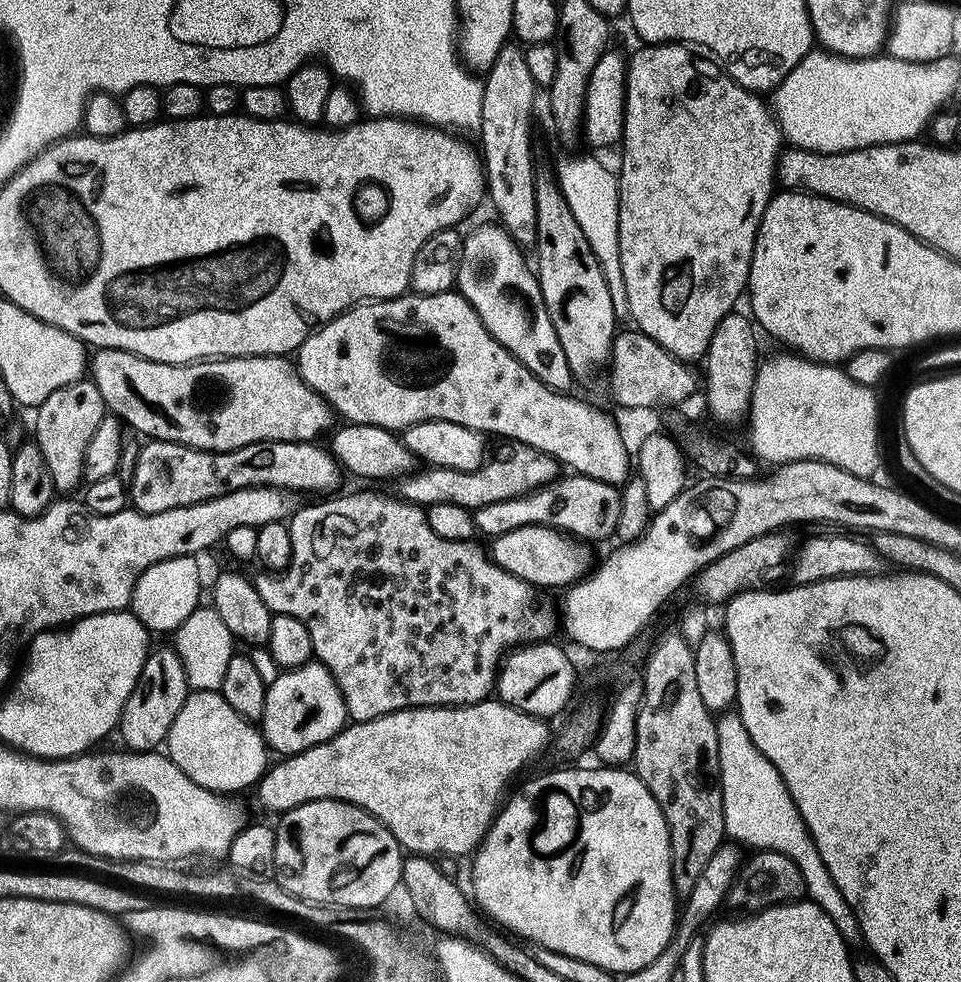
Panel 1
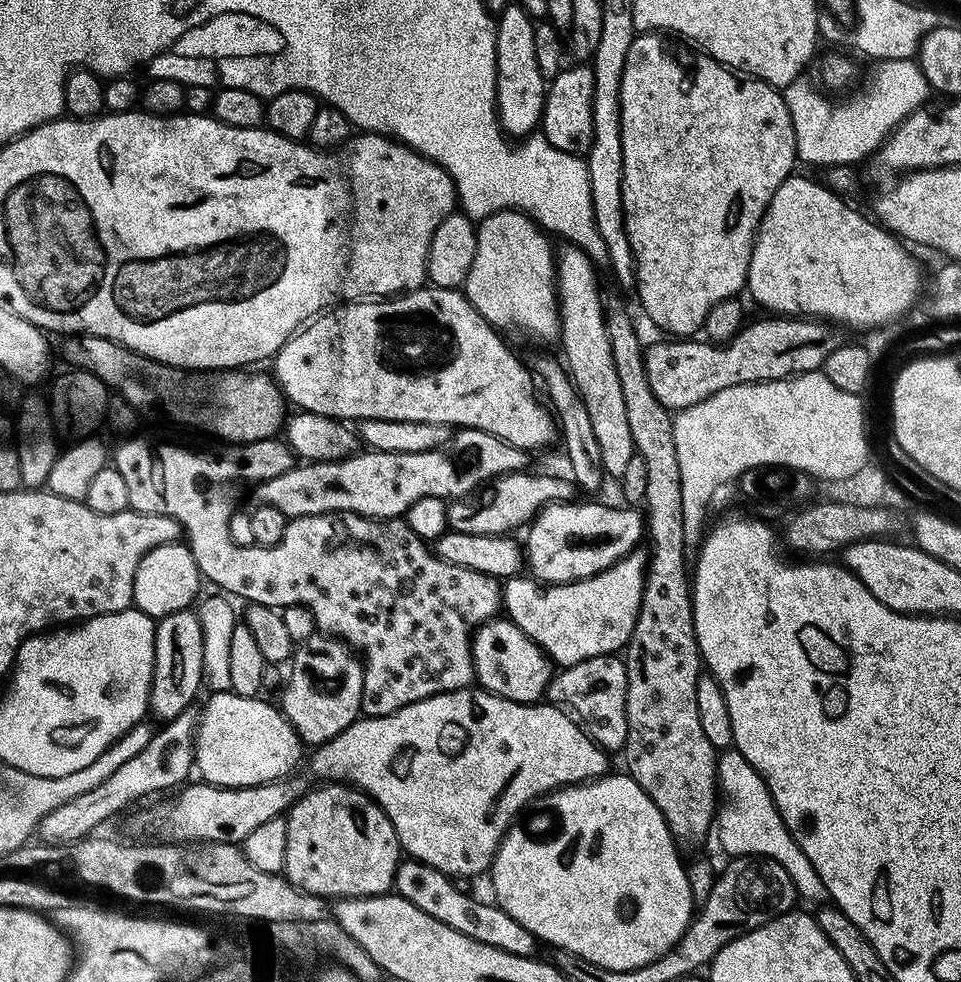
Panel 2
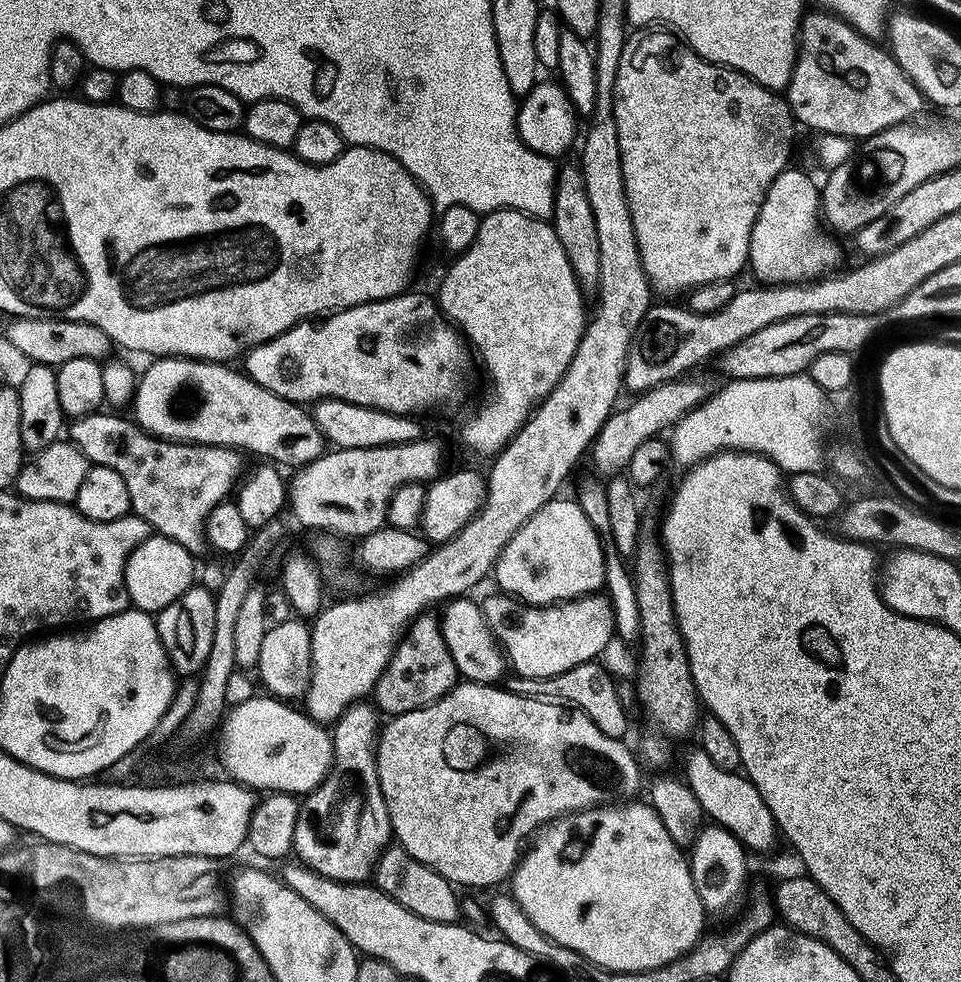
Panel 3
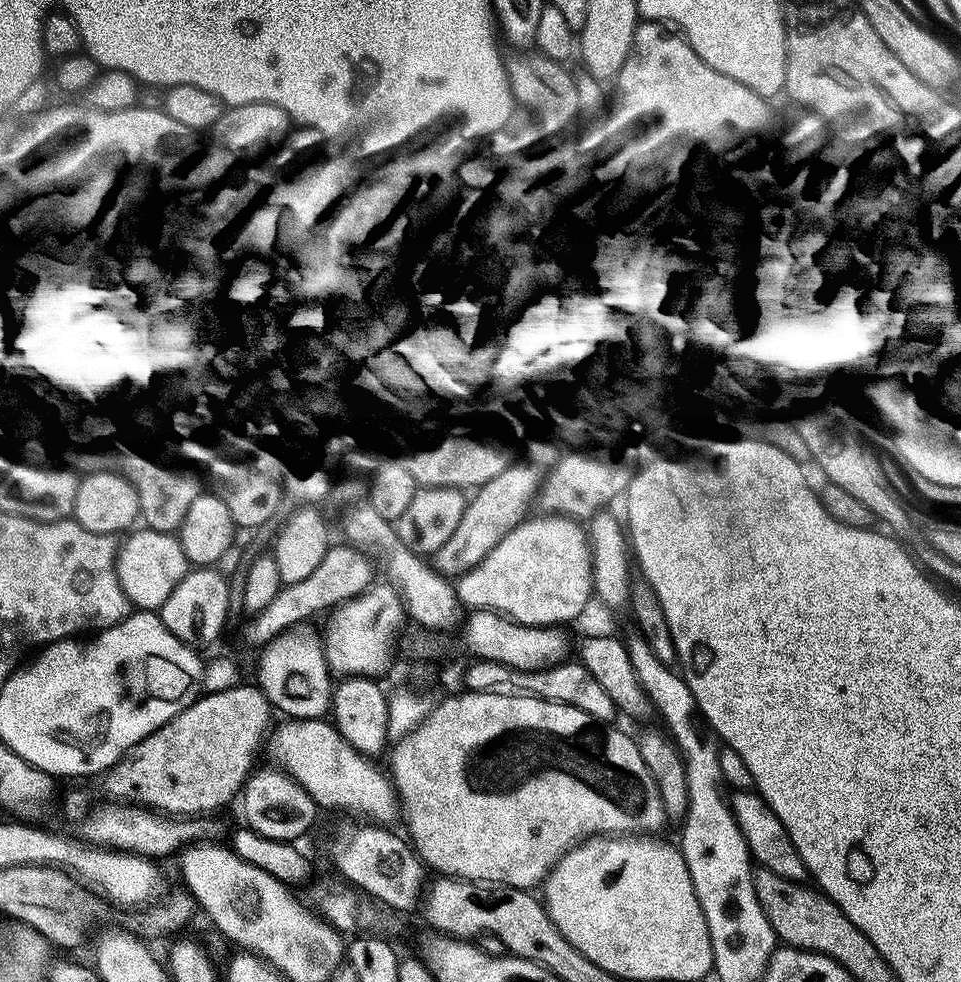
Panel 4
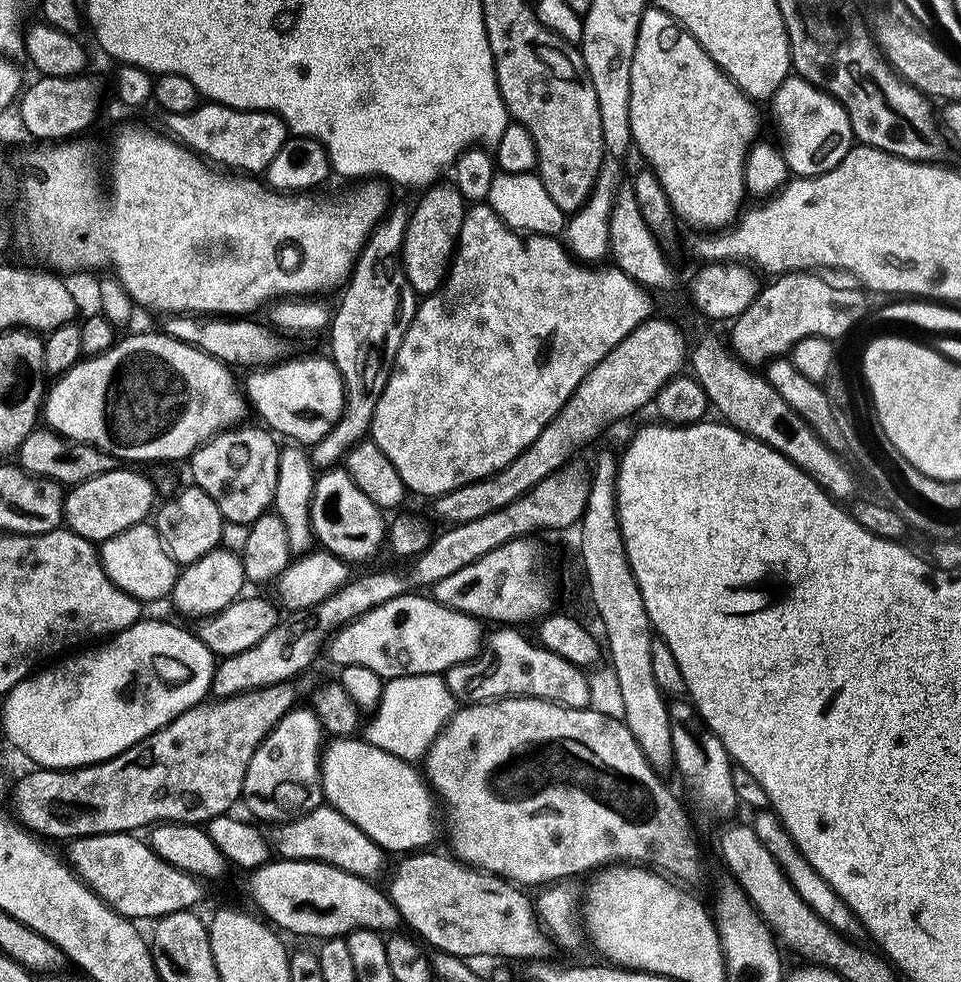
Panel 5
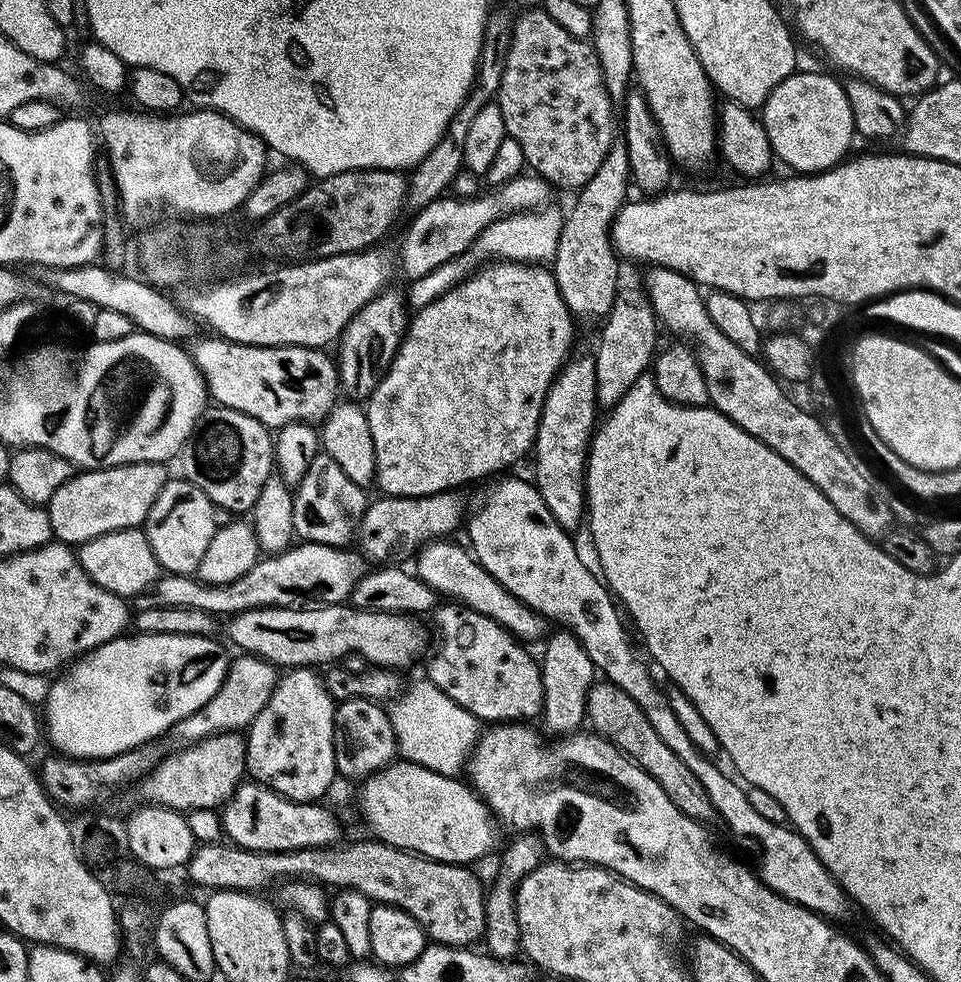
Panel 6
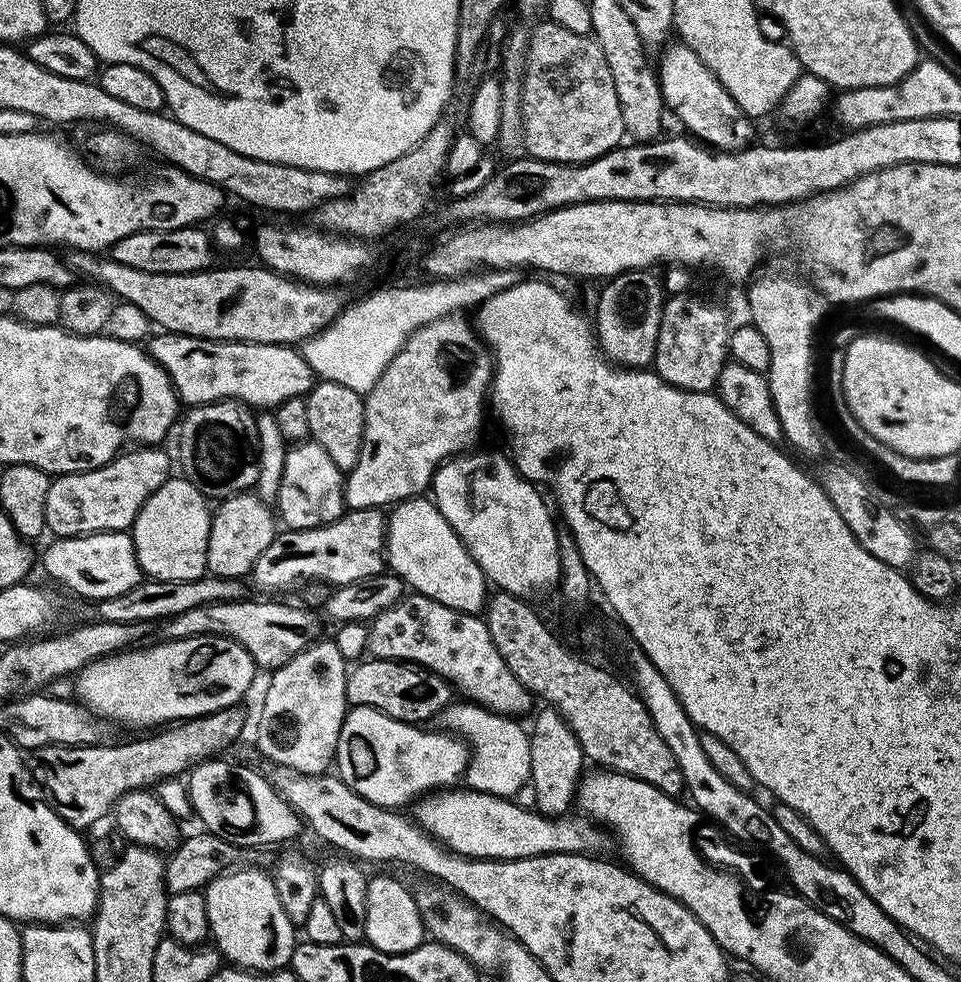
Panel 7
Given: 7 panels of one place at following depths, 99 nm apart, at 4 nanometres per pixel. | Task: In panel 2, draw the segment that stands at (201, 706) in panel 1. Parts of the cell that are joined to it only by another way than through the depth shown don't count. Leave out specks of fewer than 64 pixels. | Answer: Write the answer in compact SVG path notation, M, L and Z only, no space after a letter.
M213 692L208 696L209 700L205 702L204 709L199 709L198 723L196 725L196 762L194 765L197 773L201 772L203 779L209 784L216 784L220 788L245 788L246 786L254 786L255 784L265 784L271 780L282 780L285 776L293 771L292 768L300 760L300 748L302 749L302 741L292 728L292 724L285 718L283 711L275 703L267 704L266 701L260 700L259 695L242 696L238 692Z

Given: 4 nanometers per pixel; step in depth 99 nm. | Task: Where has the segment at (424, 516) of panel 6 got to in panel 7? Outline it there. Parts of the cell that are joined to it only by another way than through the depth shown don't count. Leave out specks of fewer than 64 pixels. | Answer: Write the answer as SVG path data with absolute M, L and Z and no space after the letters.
M353 508L345 511L334 522L326 526L317 528L307 528L306 530L284 530L276 535L262 550L258 562L252 568L250 580L253 580L264 594L276 594L283 588L288 588L291 584L296 584L300 579L304 582L319 582L329 586L339 586L358 582L359 580L369 580L372 576L379 576L386 568L386 516L378 508Z

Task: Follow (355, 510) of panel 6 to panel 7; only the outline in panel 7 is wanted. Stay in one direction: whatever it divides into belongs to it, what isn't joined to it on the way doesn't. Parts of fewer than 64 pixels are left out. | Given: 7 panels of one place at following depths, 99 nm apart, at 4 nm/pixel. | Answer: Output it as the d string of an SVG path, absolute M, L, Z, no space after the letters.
M296 442L286 454L286 470L282 470L282 486L278 490L275 505L283 527L288 530L306 530L326 526L343 516L346 511L344 502L345 473L334 466L334 458L322 450L315 442Z

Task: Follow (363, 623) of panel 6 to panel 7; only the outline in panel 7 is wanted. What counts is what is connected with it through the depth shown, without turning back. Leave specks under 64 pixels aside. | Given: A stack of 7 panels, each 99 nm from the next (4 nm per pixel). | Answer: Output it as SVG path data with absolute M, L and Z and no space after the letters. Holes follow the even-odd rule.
M268 598L263 604L260 600L227 600L194 606L184 614L169 616L163 621L164 640L184 640L187 636L229 636L237 640L246 649L253 665L258 669L275 670L282 667L297 652L307 648L317 635L316 620L303 607L295 608L292 604L275 604L275 599ZM313 635L313 636L312 636ZM312 636L312 637L311 637Z

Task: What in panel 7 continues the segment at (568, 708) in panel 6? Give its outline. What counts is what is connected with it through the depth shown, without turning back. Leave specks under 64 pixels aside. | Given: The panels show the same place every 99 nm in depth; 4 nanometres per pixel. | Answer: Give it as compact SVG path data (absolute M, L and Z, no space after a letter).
M552 706L541 707L533 728L530 728L530 786L534 792L534 808L541 816L555 819L565 815L575 801L582 778L582 764L586 762L584 752L572 728L565 723Z

